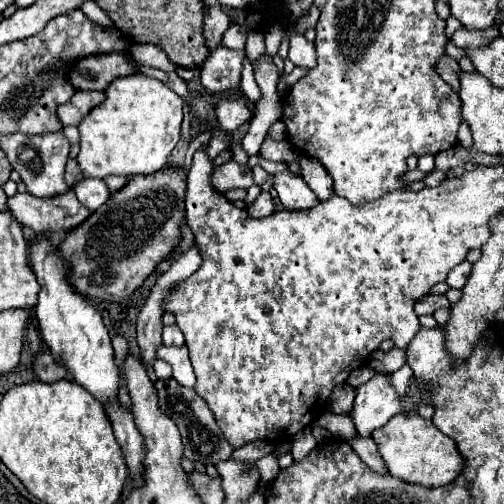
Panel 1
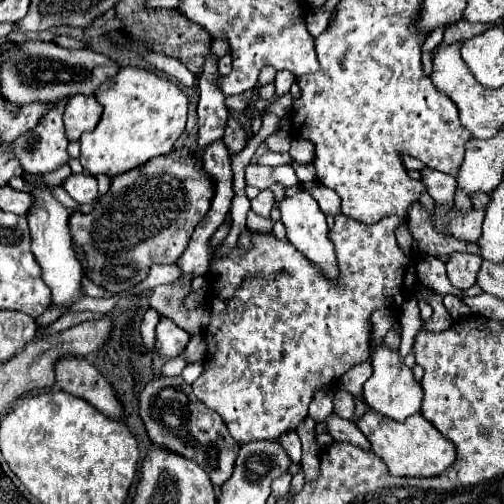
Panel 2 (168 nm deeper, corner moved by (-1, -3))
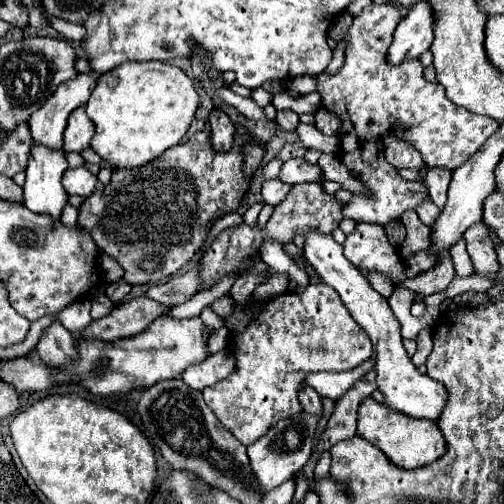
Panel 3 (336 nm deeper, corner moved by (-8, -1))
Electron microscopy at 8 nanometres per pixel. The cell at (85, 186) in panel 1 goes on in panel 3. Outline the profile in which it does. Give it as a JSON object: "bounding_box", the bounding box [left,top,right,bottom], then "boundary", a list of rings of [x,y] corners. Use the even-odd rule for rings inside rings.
{"bounding_box":[62,167,96,197],"boundary":[[[86,167],[78,169],[68,169],[62,177],[62,185],[68,191],[68,195],[80,195],[80,197],[90,197],[90,193],[96,191],[96,175],[92,175]]]}

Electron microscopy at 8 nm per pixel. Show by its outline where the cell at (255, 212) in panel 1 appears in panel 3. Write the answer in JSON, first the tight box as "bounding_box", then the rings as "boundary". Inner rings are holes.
{"bounding_box":[262,179,290,205],"boundary":[[[270,179],[270,181],[264,181],[264,187],[262,187],[262,201],[266,205],[278,205],[286,193],[290,191],[290,185],[278,181],[278,179]]]}

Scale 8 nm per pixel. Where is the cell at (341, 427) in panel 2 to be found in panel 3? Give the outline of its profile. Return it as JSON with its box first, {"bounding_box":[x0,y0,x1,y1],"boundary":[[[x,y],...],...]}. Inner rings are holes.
{"bounding_box":[300,385,324,415],"boundary":[[[304,385],[300,395],[300,403],[304,407],[304,411],[308,413],[316,413],[316,415],[324,415],[324,407],[322,407],[322,397],[316,393],[316,389],[312,389],[310,385]]]}

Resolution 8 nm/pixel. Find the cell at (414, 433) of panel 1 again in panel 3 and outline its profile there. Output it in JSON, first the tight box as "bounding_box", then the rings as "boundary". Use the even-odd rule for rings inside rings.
{"bounding_box":[358,397,446,469],"boundary":[[[370,397],[364,399],[358,409],[358,435],[380,447],[386,457],[400,469],[418,469],[430,465],[446,453],[446,441],[436,421],[412,419],[402,413],[392,413],[386,405],[376,403]]]}

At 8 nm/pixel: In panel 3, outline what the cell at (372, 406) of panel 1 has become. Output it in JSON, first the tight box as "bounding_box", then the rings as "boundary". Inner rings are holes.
{"bounding_box":[304,229,446,419],"boundary":[[[310,229],[304,233],[304,255],[308,263],[314,267],[318,277],[336,289],[336,293],[342,297],[346,309],[356,319],[356,323],[368,333],[374,353],[376,353],[376,385],[384,395],[384,405],[388,405],[396,413],[404,413],[408,417],[424,417],[424,419],[438,419],[444,403],[446,403],[446,389],[442,383],[434,381],[432,377],[418,371],[418,367],[408,357],[402,335],[400,335],[400,323],[394,317],[388,301],[370,287],[368,279],[344,257],[342,245],[332,239],[332,235],[322,233],[320,229]]]}

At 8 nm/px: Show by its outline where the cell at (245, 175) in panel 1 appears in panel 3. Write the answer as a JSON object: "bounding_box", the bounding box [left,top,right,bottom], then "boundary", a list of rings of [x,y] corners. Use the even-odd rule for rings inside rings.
{"bounding_box":[278,159,322,185],"boundary":[[[288,159],[282,163],[278,179],[288,185],[296,185],[304,181],[318,181],[320,175],[322,175],[320,167],[308,165],[304,159]]]}

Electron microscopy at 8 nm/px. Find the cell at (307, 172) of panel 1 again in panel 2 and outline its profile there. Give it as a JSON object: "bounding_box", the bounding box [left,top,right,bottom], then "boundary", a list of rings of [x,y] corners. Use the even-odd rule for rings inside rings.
{"bounding_box":[289,137,315,165],"boundary":[[[293,137],[291,139],[291,149],[289,149],[291,157],[295,159],[295,163],[299,165],[307,165],[313,161],[313,155],[315,155],[315,147],[311,141],[305,141],[301,137]]]}

